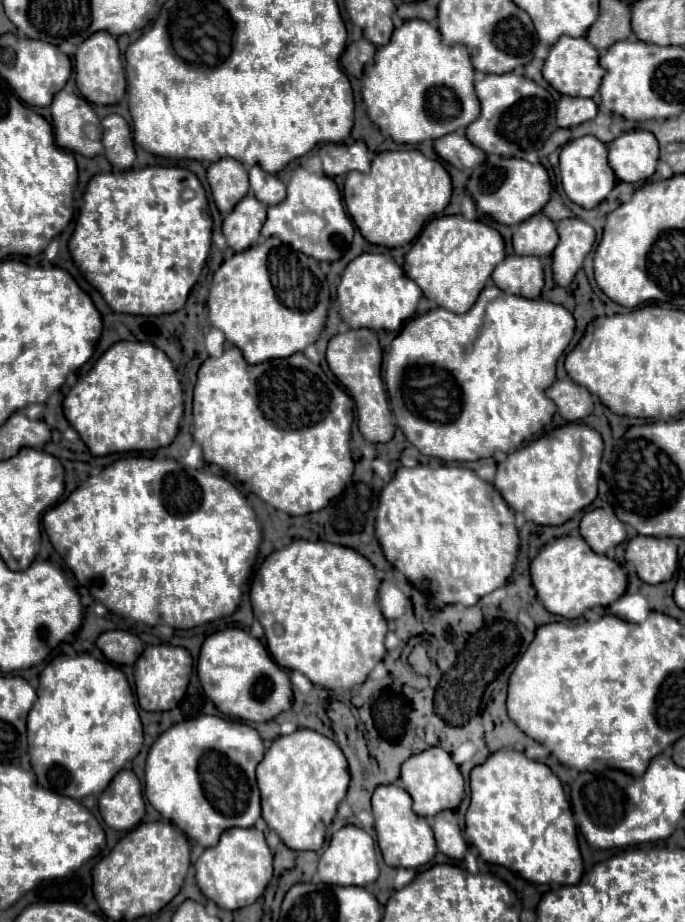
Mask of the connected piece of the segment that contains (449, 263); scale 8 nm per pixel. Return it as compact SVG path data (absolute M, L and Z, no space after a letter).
M457 214L435 218L425 226L425 230L407 252L403 270L407 278L417 282L423 294L437 306L455 314L463 314L475 304L493 268L503 258L505 244L495 228L479 220L467 220Z

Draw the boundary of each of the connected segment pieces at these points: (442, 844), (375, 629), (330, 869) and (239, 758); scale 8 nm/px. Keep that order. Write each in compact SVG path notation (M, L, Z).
M445 810L445 812L437 814L431 820L431 828L433 828L434 837L437 840L437 848L453 860L463 860L467 844L461 836L461 828L455 812Z
M293 540L289 546L273 552L271 556L265 558L265 562L259 566L259 570L253 576L251 582L251 604L253 604L253 612L255 618L261 622L263 630L265 630L265 640L267 640L267 648L273 656L273 660L281 666L281 668L289 668L289 670L299 670L301 674L305 674L315 686L327 688L327 690L351 690L359 684L365 682L367 674L373 670L373 666L383 658L385 654L385 634L387 634L387 622L381 614L381 610L375 606L375 596L377 596L377 576L375 576L375 568L373 564L363 558L359 552L355 552L353 548L345 548L345 546L337 546L331 542L309 542L309 540Z
M353 824L337 830L331 838L329 848L319 858L317 876L321 878L321 882L337 884L337 886L369 886L369 884L373 884L379 876L373 838L363 828L353 826Z
M197 716L171 726L151 746L145 766L145 796L151 806L169 822L179 826L189 838L203 848L211 848L219 842L223 830L239 826L251 828L261 816L261 804L255 782L255 768L265 754L265 746L257 730L243 722L231 722L223 716Z

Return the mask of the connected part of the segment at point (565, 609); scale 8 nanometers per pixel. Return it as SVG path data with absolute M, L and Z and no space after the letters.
M563 536L545 544L531 562L531 580L543 606L563 618L579 618L589 608L609 606L621 598L627 588L627 576L621 566L607 556L593 554L581 536Z

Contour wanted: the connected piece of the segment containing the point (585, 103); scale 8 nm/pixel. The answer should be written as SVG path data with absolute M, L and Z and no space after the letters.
M563 96L557 104L557 126L571 128L579 126L597 116L597 104L591 98Z

